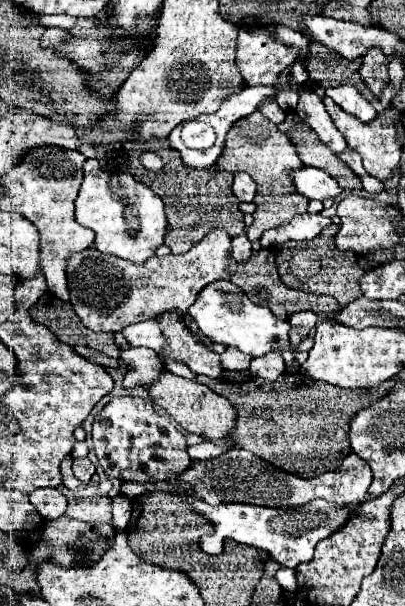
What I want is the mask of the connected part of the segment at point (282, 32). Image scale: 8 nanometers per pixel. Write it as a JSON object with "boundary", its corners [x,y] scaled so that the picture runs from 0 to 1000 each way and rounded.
{"boundary":[[[669,43],[674,53],[679,53],[679,63],[694,66],[699,73],[709,76],[733,76],[738,79],[738,92],[733,96],[753,109],[753,89],[763,83],[763,66],[753,63],[753,56],[743,53],[728,53],[728,50],[714,50],[704,43]]]}

